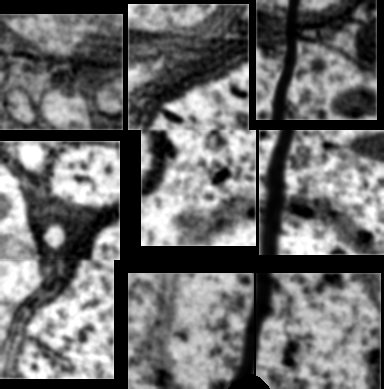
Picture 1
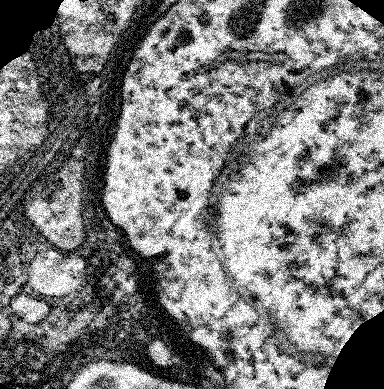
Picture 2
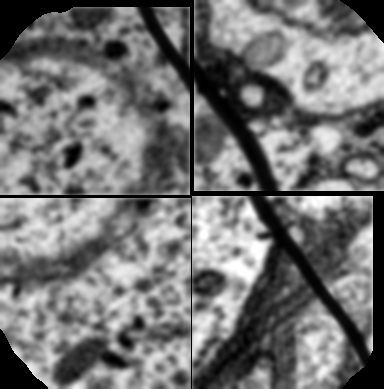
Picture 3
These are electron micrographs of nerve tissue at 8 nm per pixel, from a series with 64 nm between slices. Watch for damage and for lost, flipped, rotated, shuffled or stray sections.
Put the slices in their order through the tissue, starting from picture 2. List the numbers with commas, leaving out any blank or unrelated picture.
2, 1, 3

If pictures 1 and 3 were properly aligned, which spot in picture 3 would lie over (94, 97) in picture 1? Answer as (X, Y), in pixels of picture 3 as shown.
(309, 226)

